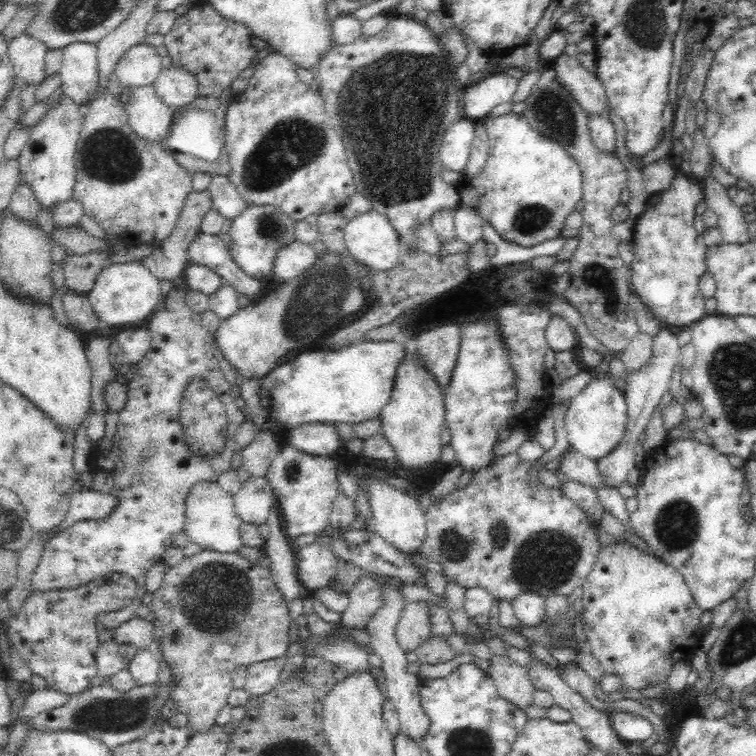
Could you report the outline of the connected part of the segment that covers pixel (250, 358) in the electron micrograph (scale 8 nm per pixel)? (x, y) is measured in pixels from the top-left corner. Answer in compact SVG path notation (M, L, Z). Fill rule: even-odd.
M341 210L318 215L319 240L327 252L318 253L313 265L296 278L267 284L261 295L248 306L221 319L214 340L226 360L244 379L262 379L285 362L285 356L290 352L306 350L334 324L342 322L342 318L368 306L368 276L374 272L368 265L354 259L346 249L343 232L348 221Z

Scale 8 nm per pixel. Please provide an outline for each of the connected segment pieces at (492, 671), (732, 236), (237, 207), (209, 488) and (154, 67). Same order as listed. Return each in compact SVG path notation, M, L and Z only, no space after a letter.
M492 656L489 662L489 675L502 698L522 710L534 703L533 694L536 688L526 669L507 656Z
M712 174L701 186L707 208L717 214L717 227L721 230L724 242L743 243L752 240L747 229L748 223L744 220L745 213L741 206L732 202L727 195L727 188L720 185Z
M212 176L207 191L211 196L212 209L217 210L224 218L236 218L248 206L236 187L228 181L228 176Z
M217 481L195 482L185 498L186 524L183 528L188 542L198 544L204 550L236 553L244 546L239 527L242 519L234 511L233 496L220 488Z
M146 43L133 45L126 50L115 66L114 72L120 79L120 86L125 92L137 86L153 84L160 74L162 56L154 46Z

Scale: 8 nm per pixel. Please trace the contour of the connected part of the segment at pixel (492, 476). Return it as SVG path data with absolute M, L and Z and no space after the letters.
M512 452L506 456L500 456L500 458L495 458L488 468L476 472L465 488L454 489L452 492L444 495L438 504L431 504L429 510L425 513L427 530L420 549L428 559L440 562L443 576L447 582L455 582L458 586L466 589L482 587L493 597L503 601L511 601L515 596L526 591L537 592L543 597L554 593L568 597L574 592L580 592L583 582L587 579L587 574L593 569L597 554L602 546L595 533L597 526L592 524L590 519L588 519L588 514L582 508L578 507L578 504L572 499L564 495L560 489L547 487L540 481L538 484L529 484L528 471L532 465L532 463L520 461L520 457L516 455L516 452Z

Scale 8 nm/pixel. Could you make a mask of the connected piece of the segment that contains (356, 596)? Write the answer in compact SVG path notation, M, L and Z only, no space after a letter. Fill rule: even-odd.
M366 572L352 586L348 596L349 603L346 610L341 612L339 623L352 629L363 628L381 605L381 585Z

